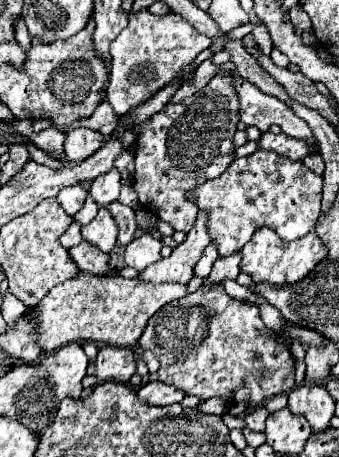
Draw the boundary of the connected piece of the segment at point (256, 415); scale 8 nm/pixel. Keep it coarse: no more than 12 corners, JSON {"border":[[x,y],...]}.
{"border":[[264,406],[246,414],[252,432],[264,432],[268,410]]}

